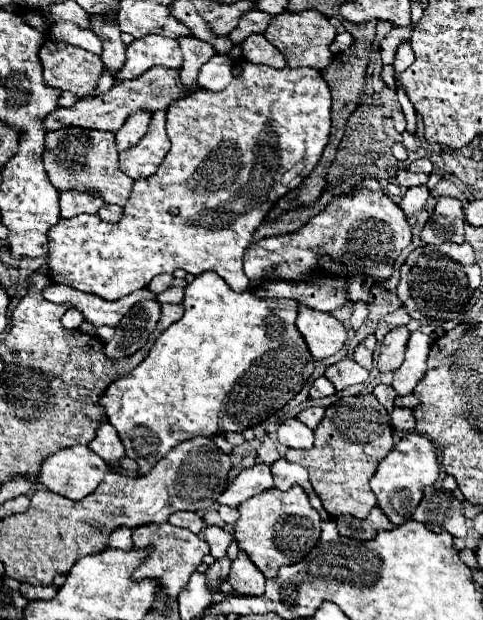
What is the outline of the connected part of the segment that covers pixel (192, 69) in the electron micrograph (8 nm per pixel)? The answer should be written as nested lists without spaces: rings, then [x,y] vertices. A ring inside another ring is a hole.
[[[183,35],[181,39],[177,37],[177,41],[179,41],[181,51],[183,51],[183,69],[181,69],[183,83],[187,83],[187,87],[191,87],[191,83],[195,83],[199,67],[203,63],[207,63],[217,51],[209,43],[199,41],[191,35]]]

